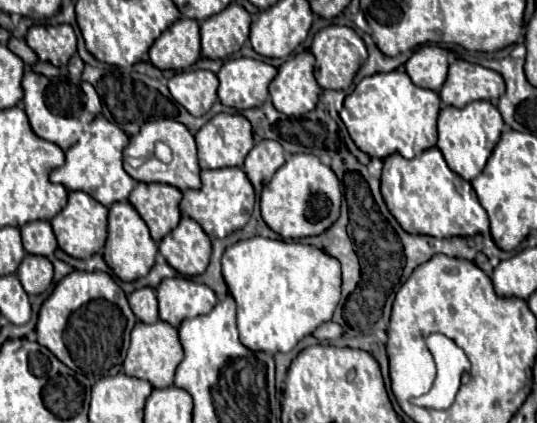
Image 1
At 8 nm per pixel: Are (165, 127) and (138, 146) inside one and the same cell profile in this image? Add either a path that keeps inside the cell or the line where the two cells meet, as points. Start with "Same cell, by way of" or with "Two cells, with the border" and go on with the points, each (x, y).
Same cell, by way of (155, 137)

